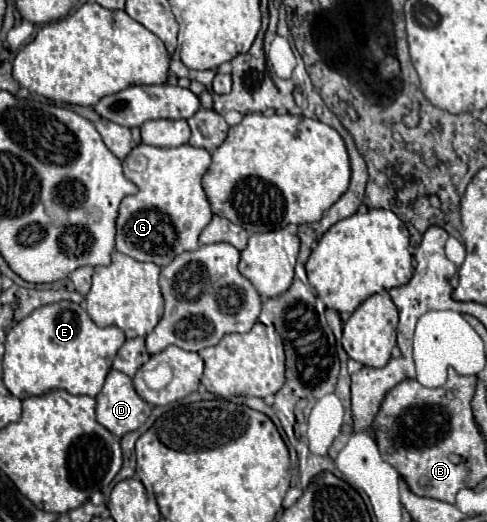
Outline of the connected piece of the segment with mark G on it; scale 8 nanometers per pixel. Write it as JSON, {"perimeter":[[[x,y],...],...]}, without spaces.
{"perimeter":[[[138,144],[122,162],[124,176],[140,190],[122,200],[116,218],[116,250],[138,260],[168,266],[182,252],[200,246],[198,236],[212,220],[212,210],[202,190],[202,176],[210,168],[210,152],[182,144],[176,148],[158,148]]]}

